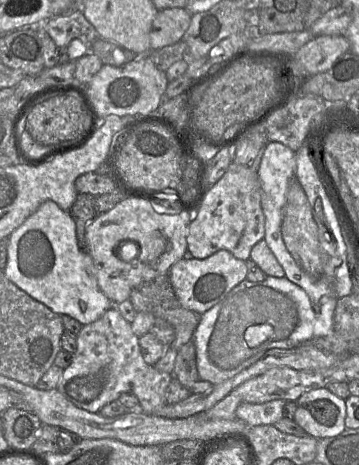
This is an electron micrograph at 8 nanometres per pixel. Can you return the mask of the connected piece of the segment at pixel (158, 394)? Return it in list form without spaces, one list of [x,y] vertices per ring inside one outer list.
[[[114,306],[95,322],[84,325],[76,339],[77,349],[56,387],[76,407],[98,413],[106,404],[128,392],[138,398],[139,409],[146,414],[155,414],[156,410],[167,404],[166,389],[173,374],[158,371],[144,361],[139,337],[133,333],[131,323]]]

